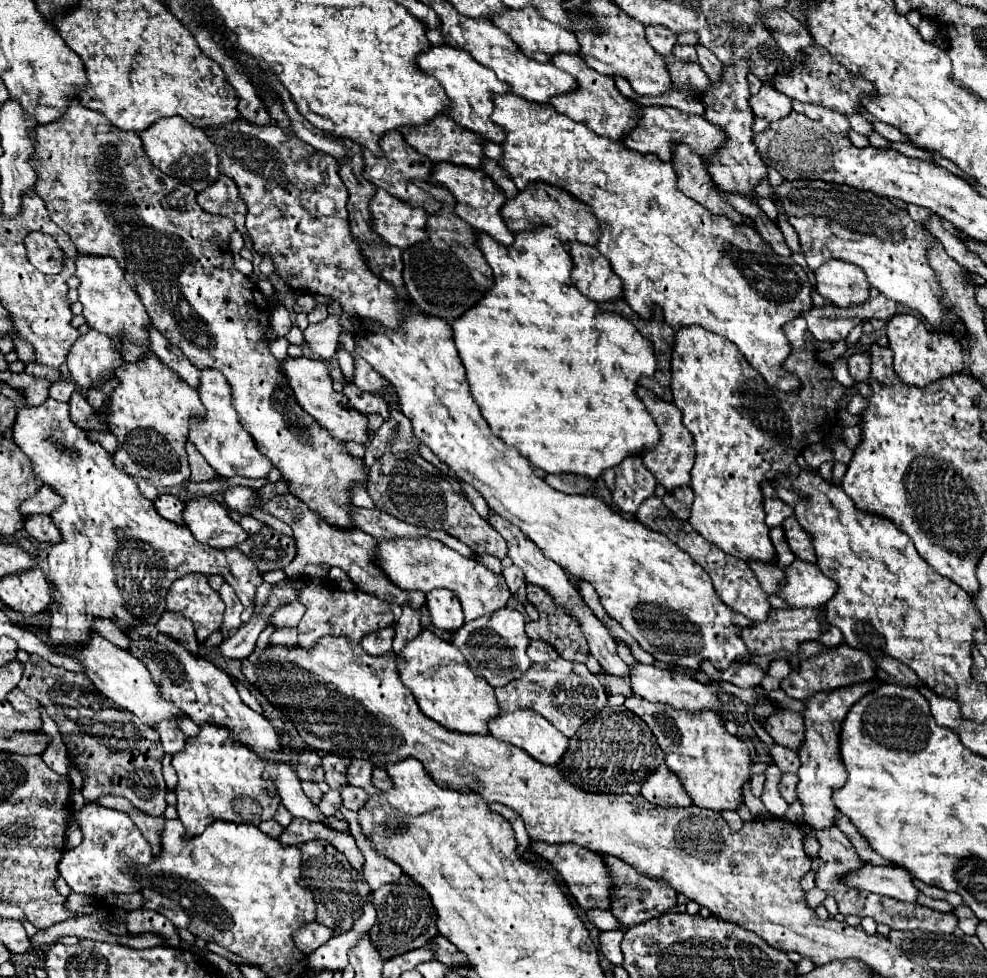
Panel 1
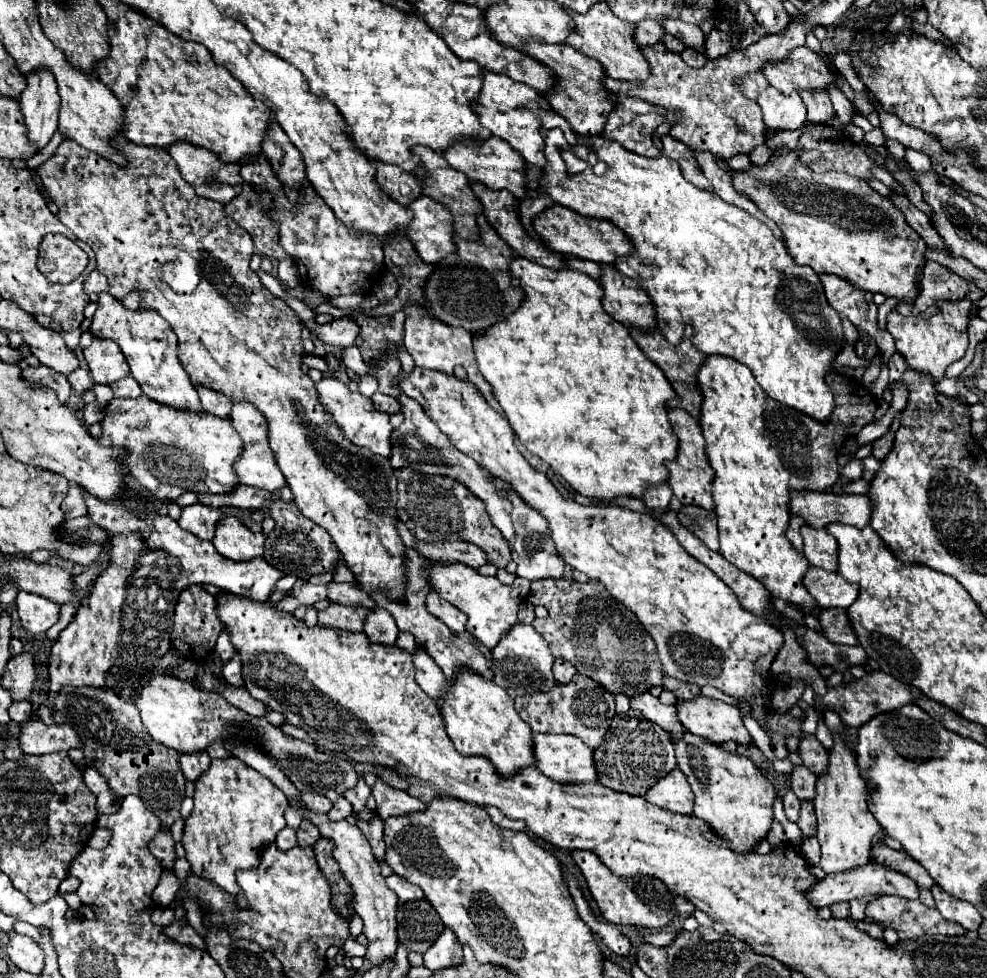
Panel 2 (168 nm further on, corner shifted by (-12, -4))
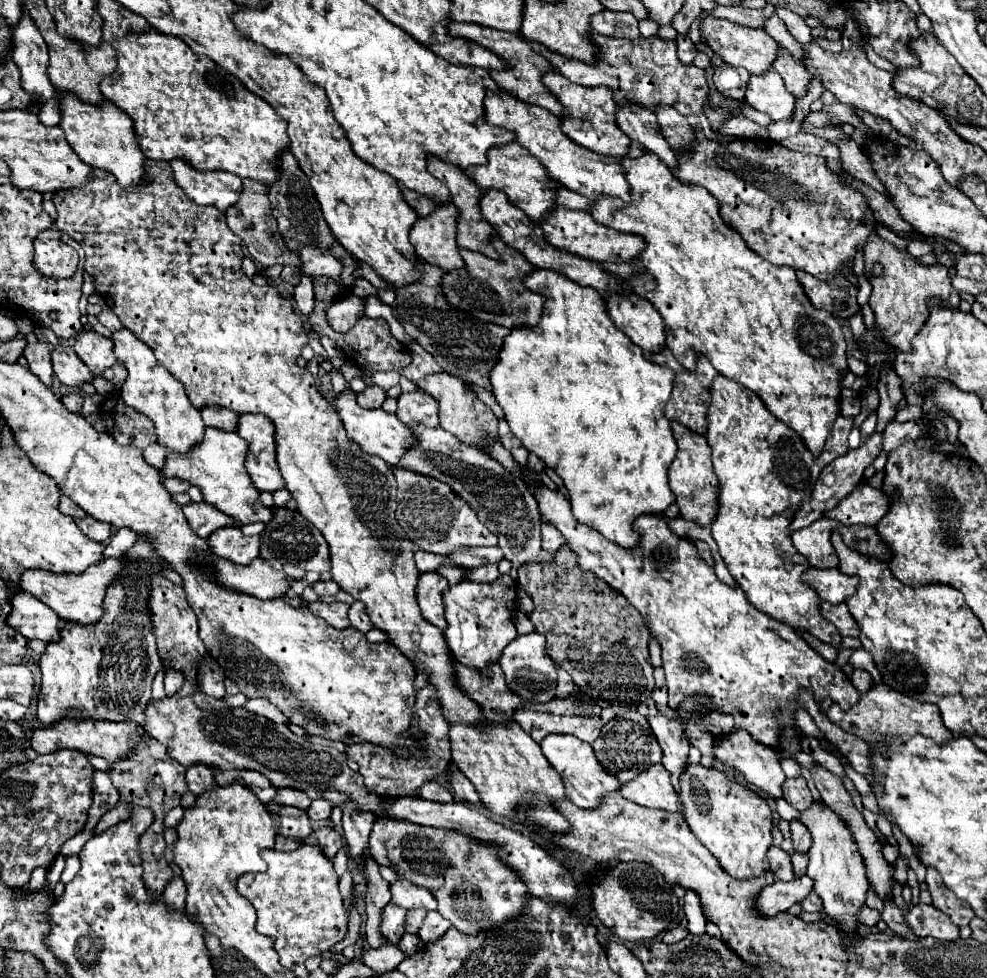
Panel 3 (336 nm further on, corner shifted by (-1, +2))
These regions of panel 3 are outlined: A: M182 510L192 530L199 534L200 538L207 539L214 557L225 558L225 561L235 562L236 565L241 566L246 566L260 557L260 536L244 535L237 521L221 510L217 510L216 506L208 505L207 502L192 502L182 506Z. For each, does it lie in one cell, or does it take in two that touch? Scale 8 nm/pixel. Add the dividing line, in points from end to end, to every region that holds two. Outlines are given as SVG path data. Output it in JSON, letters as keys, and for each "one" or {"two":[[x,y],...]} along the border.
{"A":{"two":[[236,525],[217,529],[207,539]]}}

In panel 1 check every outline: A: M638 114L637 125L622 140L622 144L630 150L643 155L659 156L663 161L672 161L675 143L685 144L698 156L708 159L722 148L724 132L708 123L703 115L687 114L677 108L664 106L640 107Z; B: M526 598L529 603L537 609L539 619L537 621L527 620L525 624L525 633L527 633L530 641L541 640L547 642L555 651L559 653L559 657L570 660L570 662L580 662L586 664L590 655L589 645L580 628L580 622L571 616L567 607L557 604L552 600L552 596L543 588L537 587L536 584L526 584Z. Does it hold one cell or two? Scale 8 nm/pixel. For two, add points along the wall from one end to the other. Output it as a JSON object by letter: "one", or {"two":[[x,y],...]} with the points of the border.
{"A":"one","B":"one"}

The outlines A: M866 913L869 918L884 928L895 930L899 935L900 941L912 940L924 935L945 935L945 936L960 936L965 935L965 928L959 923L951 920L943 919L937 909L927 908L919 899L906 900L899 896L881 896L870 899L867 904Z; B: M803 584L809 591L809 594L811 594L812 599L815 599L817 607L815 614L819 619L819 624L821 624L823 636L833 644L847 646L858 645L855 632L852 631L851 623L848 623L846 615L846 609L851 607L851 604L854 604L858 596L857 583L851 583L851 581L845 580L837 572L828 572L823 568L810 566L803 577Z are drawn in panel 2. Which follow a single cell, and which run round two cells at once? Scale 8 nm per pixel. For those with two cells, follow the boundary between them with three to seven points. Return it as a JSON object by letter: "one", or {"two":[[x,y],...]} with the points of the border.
{"A":"one","B":{"two":[[817,609],[826,607],[845,609]]}}

